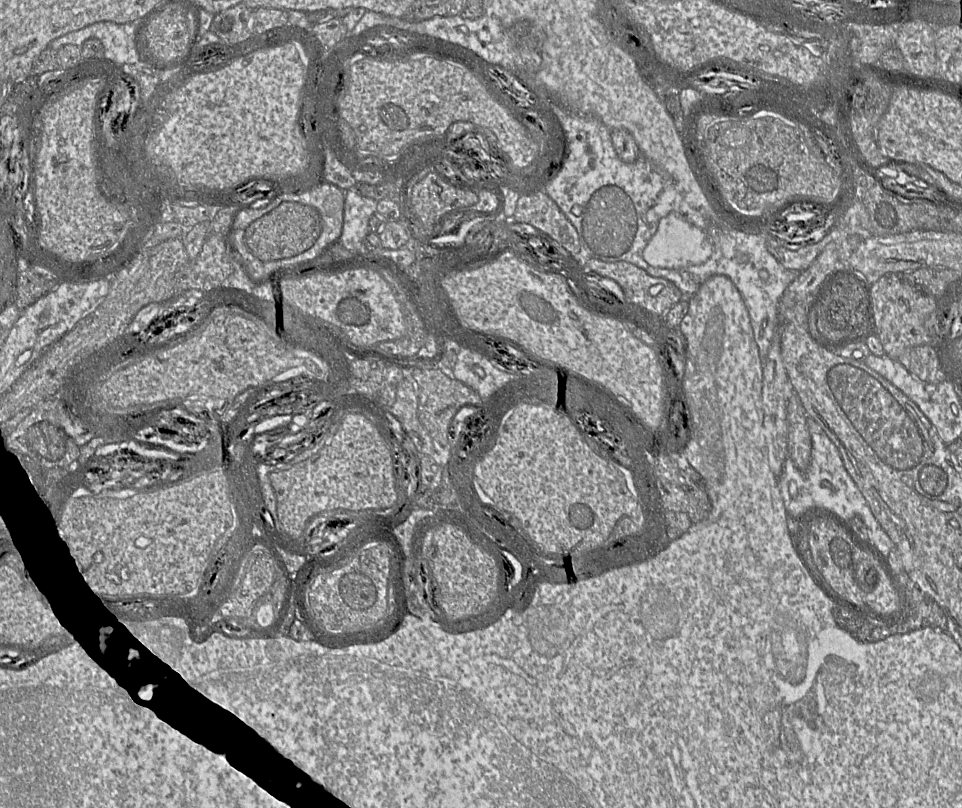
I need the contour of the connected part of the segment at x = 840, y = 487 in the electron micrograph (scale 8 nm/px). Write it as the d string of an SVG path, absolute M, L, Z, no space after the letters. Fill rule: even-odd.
M807 415L807 427L811 437L811 463L806 471L800 471L790 457L787 457L779 479L779 488L785 509L793 524L807 520L812 514L826 511L836 514L850 526L853 517L860 517L869 531L869 540L887 557L895 544L875 519L871 509L858 489L857 485L844 467L840 452L835 444L826 435L822 427ZM822 481L829 481L831 489L821 486Z

